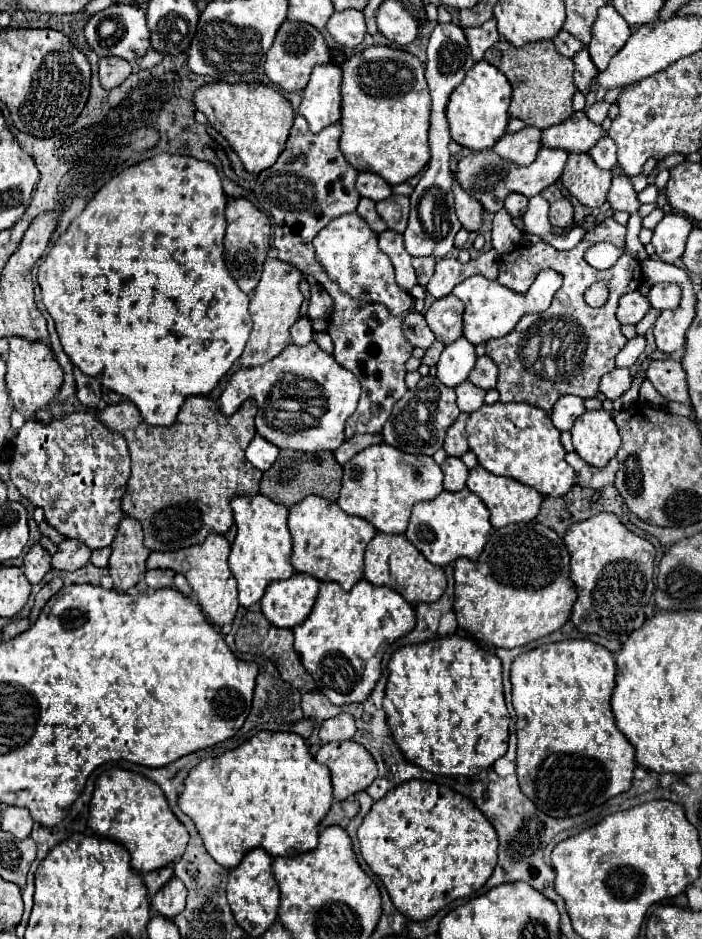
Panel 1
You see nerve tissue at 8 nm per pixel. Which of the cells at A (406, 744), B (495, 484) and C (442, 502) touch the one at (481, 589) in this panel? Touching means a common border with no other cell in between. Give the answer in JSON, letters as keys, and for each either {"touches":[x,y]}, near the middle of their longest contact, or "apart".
{"A":{"touches":[469,635]},"B":{"touches":[513,523]},"C":{"touches":[479,555]}}

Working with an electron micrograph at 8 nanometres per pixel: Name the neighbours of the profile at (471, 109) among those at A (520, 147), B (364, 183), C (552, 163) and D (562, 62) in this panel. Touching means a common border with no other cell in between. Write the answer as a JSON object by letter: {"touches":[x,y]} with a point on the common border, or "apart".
{"A":{"touches":[499,139]},"B":"apart","C":{"touches":[478,150]},"D":{"touches":[507,80]}}

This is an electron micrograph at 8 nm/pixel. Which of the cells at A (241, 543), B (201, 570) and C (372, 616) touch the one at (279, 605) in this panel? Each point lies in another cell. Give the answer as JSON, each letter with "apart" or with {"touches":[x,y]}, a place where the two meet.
{"A":{"touches":[272,582]},"B":"apart","C":{"touches":[311,609]}}

